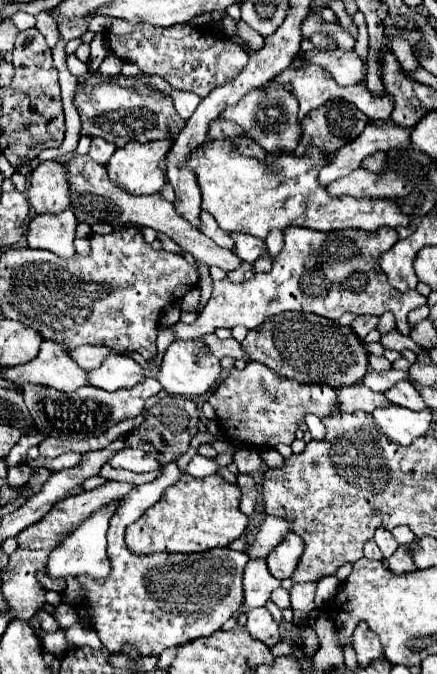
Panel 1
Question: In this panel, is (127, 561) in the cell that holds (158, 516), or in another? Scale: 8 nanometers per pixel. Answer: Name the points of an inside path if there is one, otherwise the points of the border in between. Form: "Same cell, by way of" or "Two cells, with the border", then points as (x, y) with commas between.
Two cells, with the border (161, 497), (156, 504), (145, 510), (145, 514), (139, 520), (128, 526), (125, 534), (127, 548), (131, 552), (141, 556), (157, 553)

